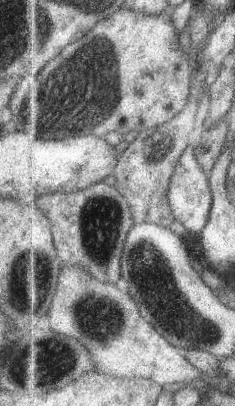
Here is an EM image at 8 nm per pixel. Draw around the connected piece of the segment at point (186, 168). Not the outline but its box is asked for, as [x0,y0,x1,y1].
[171,145,214,234]

